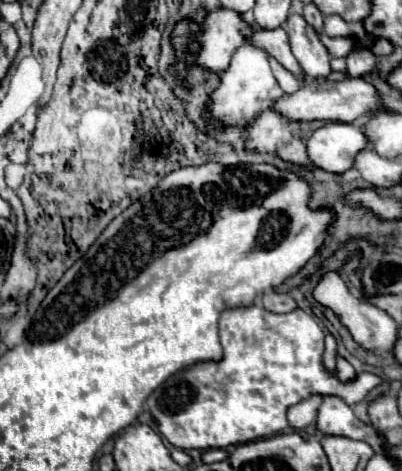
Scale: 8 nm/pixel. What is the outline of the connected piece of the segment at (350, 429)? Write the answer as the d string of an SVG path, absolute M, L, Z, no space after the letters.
M326 395L322 399L324 401L322 401L320 411L318 411L320 433L360 439L360 441L366 441L376 453L386 451L384 437L374 427L362 423L344 399L340 399L338 395Z

